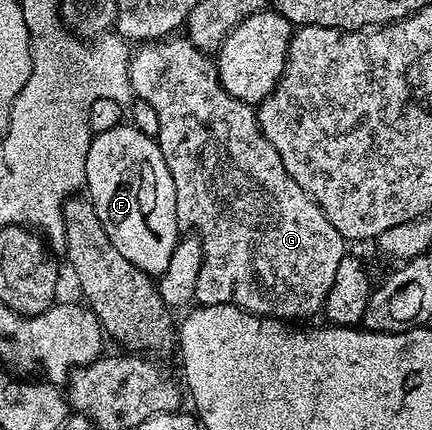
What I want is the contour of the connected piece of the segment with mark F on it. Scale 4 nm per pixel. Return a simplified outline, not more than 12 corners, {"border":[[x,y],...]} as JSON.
{"border":[[96,133],[84,187],[115,250],[160,277],[179,239],[156,139]]}

